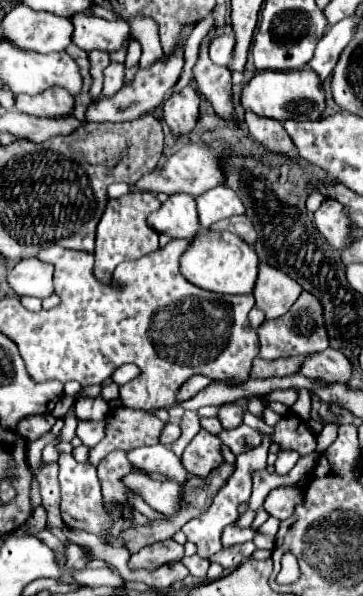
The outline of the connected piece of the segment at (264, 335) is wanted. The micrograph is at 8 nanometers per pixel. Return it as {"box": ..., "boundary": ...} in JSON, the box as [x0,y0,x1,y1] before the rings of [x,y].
{"box":[258,292,328,360],"boundary":[[[302,292],[300,298],[294,302],[288,314],[274,320],[264,320],[264,324],[258,328],[260,338],[260,352],[258,356],[264,360],[278,360],[288,356],[306,356],[310,352],[318,352],[328,348],[328,334],[324,328],[324,316],[322,306],[316,296],[310,292]]]}

